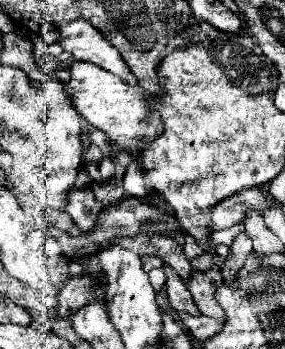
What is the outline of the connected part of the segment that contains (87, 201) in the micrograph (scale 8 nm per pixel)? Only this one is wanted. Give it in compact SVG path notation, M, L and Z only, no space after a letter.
M73 188L73 192L69 192L69 204L65 206L65 212L73 218L81 232L89 232L95 226L95 218L103 206L105 204L99 202L91 190Z

